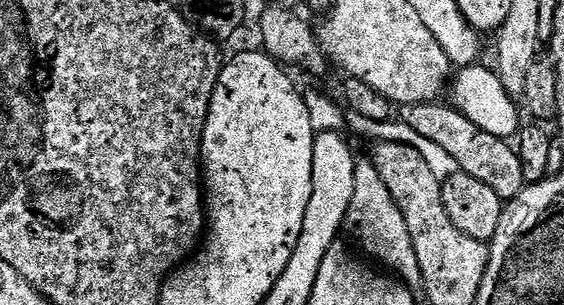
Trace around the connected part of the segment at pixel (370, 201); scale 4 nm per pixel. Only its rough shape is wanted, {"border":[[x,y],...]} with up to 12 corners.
{"border":[[357,162],[343,230],[403,284],[418,253],[382,173]]}

